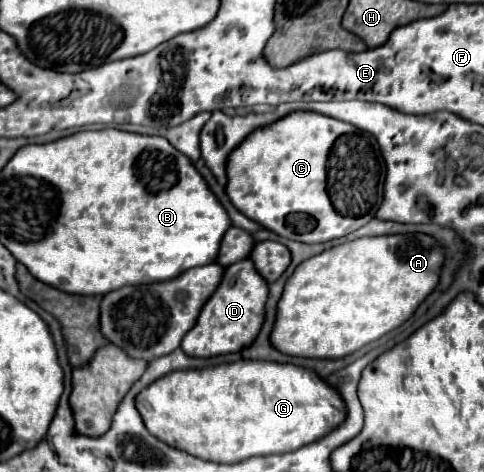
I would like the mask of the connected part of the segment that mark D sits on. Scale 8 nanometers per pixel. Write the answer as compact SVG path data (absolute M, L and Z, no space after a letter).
M251 259L233 263L225 269L223 281L213 297L203 305L195 327L183 337L181 349L191 357L217 357L225 353L241 353L247 349L265 321L265 303L269 297L267 281L251 267Z

